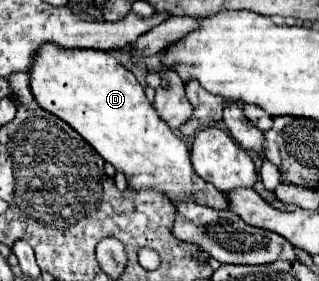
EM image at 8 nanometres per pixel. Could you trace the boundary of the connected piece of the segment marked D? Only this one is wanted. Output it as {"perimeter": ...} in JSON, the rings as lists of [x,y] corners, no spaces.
{"perimeter":[[[47,43],[37,51],[29,75],[29,85],[37,103],[45,111],[73,125],[73,129],[105,161],[109,161],[117,171],[123,171],[127,177],[127,189],[155,189],[169,197],[177,211],[173,237],[197,245],[219,263],[261,265],[277,259],[295,259],[293,245],[281,235],[251,227],[233,211],[215,211],[195,203],[193,167],[185,141],[181,141],[155,113],[141,83],[109,51],[63,49]]]}

